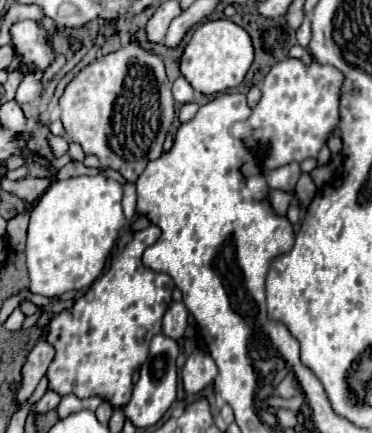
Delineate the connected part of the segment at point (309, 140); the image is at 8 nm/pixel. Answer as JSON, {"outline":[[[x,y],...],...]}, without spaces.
{"outline":[[[283,60],[283,62],[279,62],[279,64],[275,64],[273,68],[271,68],[271,72],[265,76],[265,84],[263,84],[263,88],[261,88],[261,92],[263,92],[263,96],[261,96],[261,102],[257,104],[257,108],[253,110],[253,114],[251,114],[251,118],[247,120],[247,122],[241,122],[241,124],[237,124],[235,126],[235,136],[241,136],[241,138],[245,138],[245,142],[247,142],[247,146],[251,148],[251,150],[255,150],[257,154],[259,154],[259,150],[263,150],[263,148],[271,148],[269,150],[269,158],[265,158],[263,162],[261,162],[261,166],[263,166],[263,170],[273,170],[273,168],[277,168],[277,166],[283,166],[283,164],[289,164],[289,162],[303,162],[305,158],[317,158],[317,154],[319,154],[319,148],[325,144],[325,140],[327,140],[327,136],[331,134],[331,130],[333,128],[337,128],[337,124],[339,124],[339,88],[341,88],[341,80],[343,80],[343,76],[341,76],[341,72],[337,70],[337,68],[333,68],[333,66],[321,66],[321,64],[317,64],[315,60],[307,66],[307,64],[303,64],[301,60]]]}

